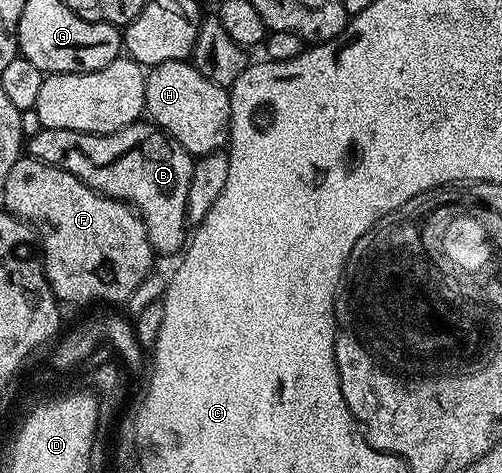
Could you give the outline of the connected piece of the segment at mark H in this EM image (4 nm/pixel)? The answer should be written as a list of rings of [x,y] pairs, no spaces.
[[[188,60],[156,65],[144,78],[144,110],[159,131],[177,140],[193,158],[221,151],[228,143],[232,123],[229,89],[218,86]]]

